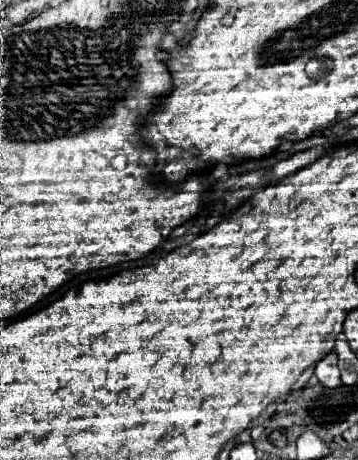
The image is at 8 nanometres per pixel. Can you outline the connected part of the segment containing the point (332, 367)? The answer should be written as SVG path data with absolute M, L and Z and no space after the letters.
M329 353L327 357L323 357L317 367L315 367L315 377L319 379L319 383L323 383L325 387L339 387L341 379L339 379L339 367L337 367L337 355Z

